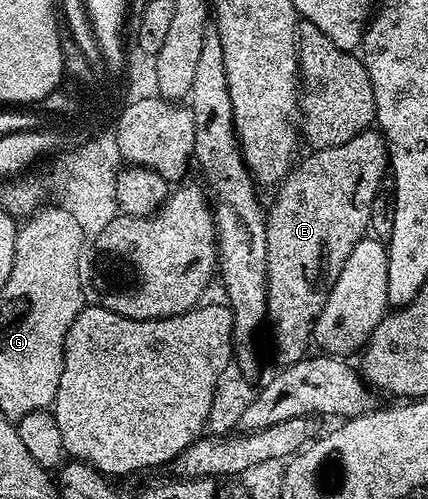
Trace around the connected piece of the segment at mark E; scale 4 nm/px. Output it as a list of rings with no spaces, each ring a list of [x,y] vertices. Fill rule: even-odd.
[[[376,131],[359,133],[350,143],[342,143],[342,147],[318,149],[309,154],[279,184],[272,206],[269,204],[266,209],[267,320],[270,329],[272,325],[272,341],[276,344],[276,361],[280,367],[298,363],[309,352],[318,315],[322,315],[322,307],[326,307],[326,299],[350,251],[369,232],[374,199],[390,169],[387,144]]]

